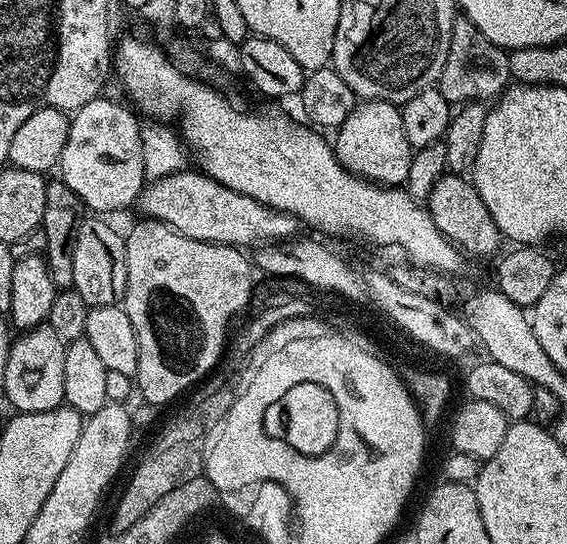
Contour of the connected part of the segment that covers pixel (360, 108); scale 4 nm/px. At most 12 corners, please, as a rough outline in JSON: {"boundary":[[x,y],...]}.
{"boundary":[[355,102],[334,156],[384,187],[405,184],[412,148],[399,104]]}

